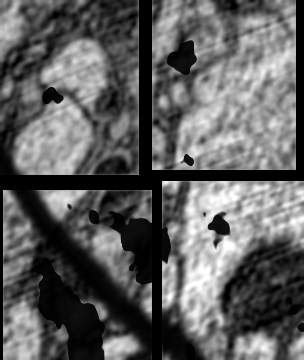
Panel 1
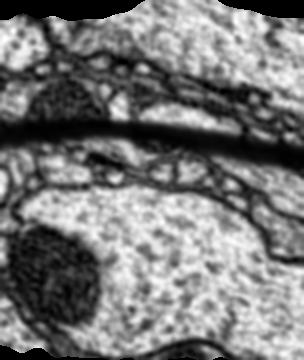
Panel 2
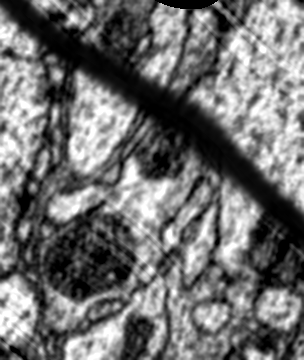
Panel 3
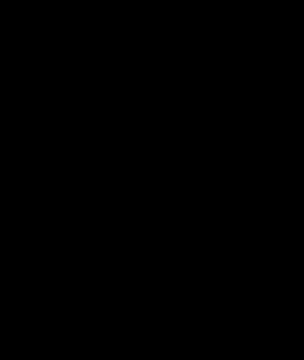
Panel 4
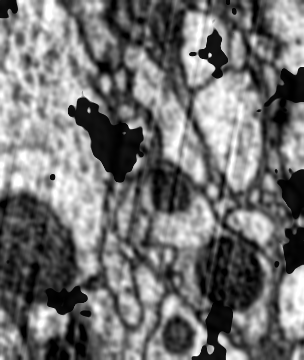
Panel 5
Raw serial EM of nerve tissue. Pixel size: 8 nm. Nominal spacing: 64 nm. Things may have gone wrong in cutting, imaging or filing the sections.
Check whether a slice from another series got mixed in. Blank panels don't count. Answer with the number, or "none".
none

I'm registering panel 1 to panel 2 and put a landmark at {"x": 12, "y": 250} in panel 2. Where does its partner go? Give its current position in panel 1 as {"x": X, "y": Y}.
{"x": 246, "y": 326}

